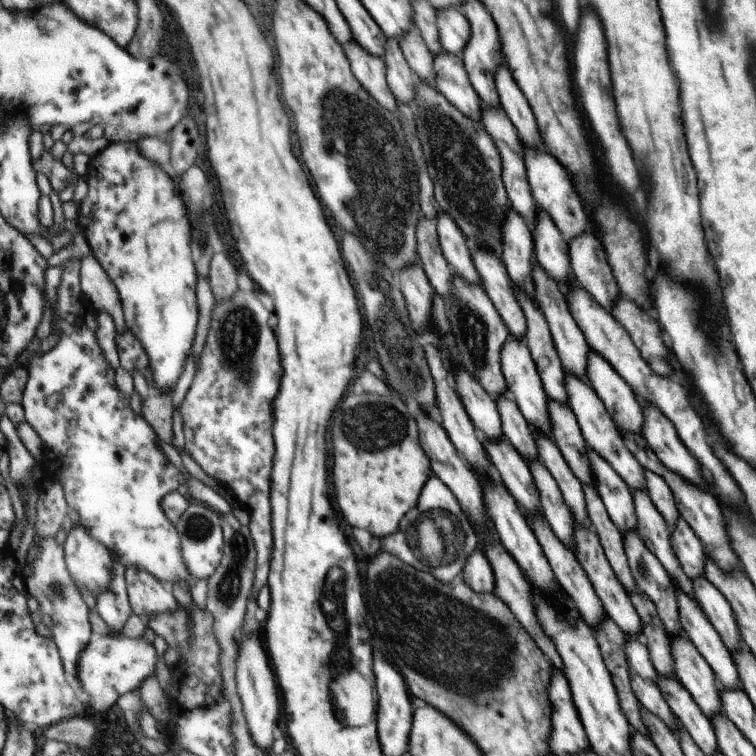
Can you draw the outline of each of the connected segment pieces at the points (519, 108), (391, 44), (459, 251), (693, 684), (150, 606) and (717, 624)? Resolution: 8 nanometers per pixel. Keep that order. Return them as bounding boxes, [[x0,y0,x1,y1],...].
[[494,66,541,148],[382,37,414,105],[434,208,479,283],[669,633,722,720],[126,566,179,618],[691,575,743,653]]

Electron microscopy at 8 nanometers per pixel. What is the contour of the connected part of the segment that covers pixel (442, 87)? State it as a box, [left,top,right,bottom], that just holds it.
[434,51,481,120]

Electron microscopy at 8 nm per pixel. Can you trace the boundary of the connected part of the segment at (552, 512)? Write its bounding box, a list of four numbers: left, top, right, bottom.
[527,460,574,552]

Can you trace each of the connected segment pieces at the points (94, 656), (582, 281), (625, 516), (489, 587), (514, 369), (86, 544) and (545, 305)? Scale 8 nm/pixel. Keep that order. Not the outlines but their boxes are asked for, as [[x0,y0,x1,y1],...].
[[78,634,157,712],[569,232,617,310],[586,447,635,536],[459,549,494,593],[501,337,550,436],[63,525,113,597],[533,261,591,380]]

